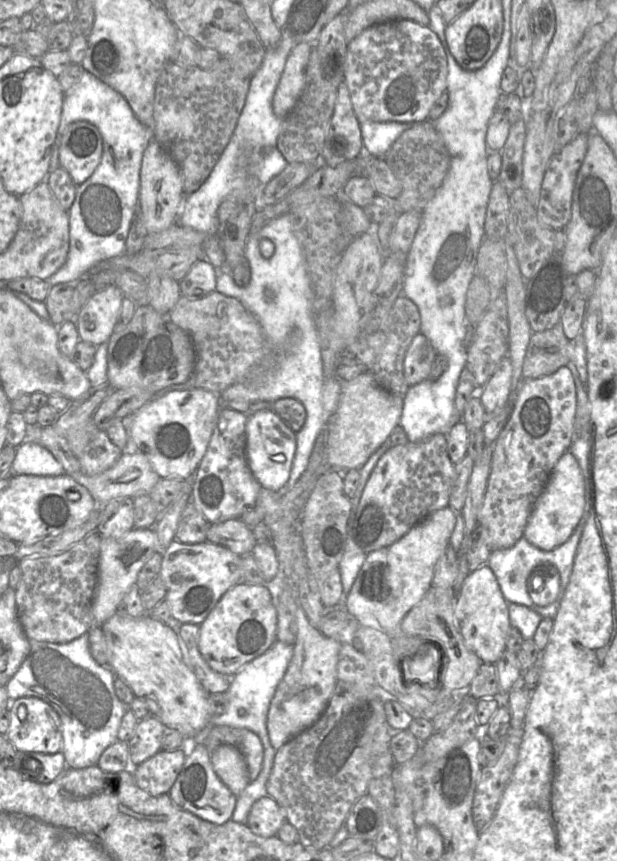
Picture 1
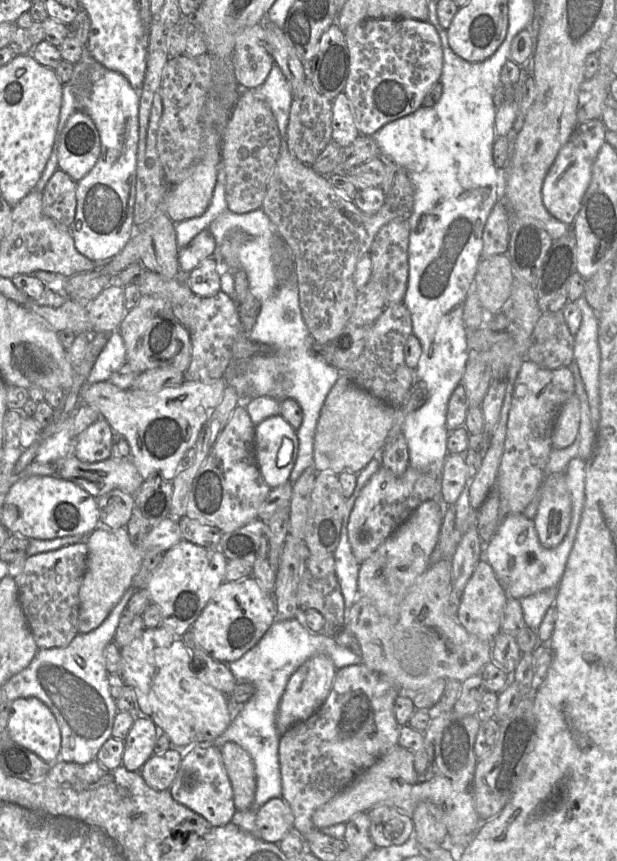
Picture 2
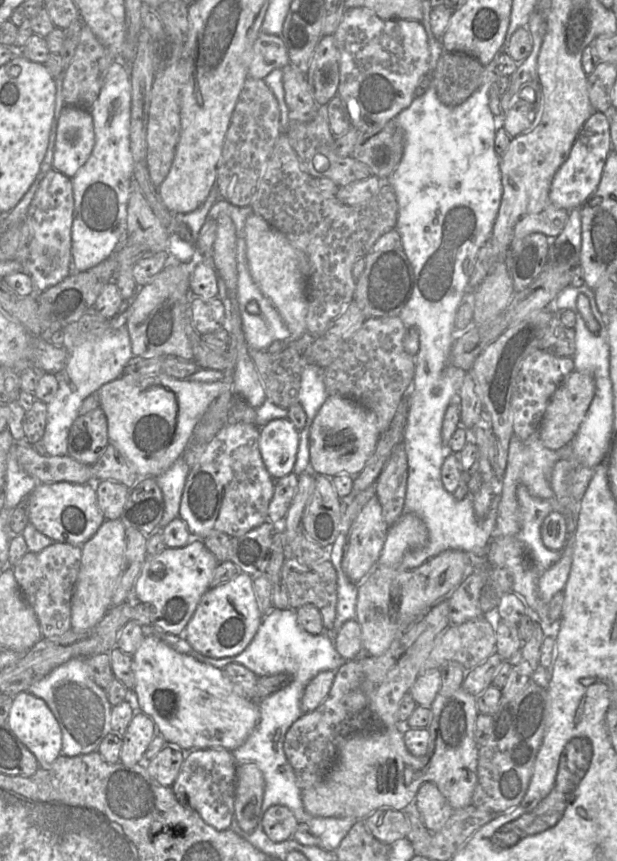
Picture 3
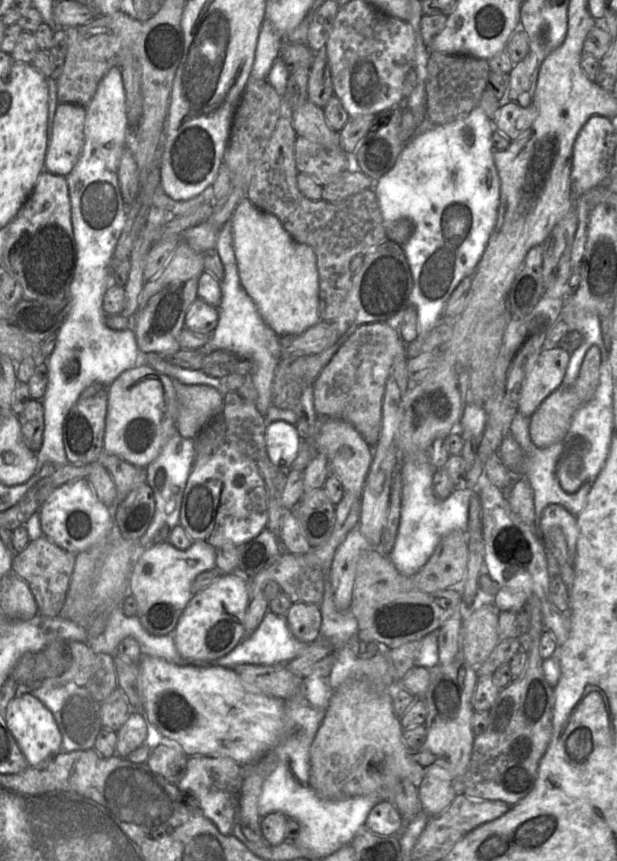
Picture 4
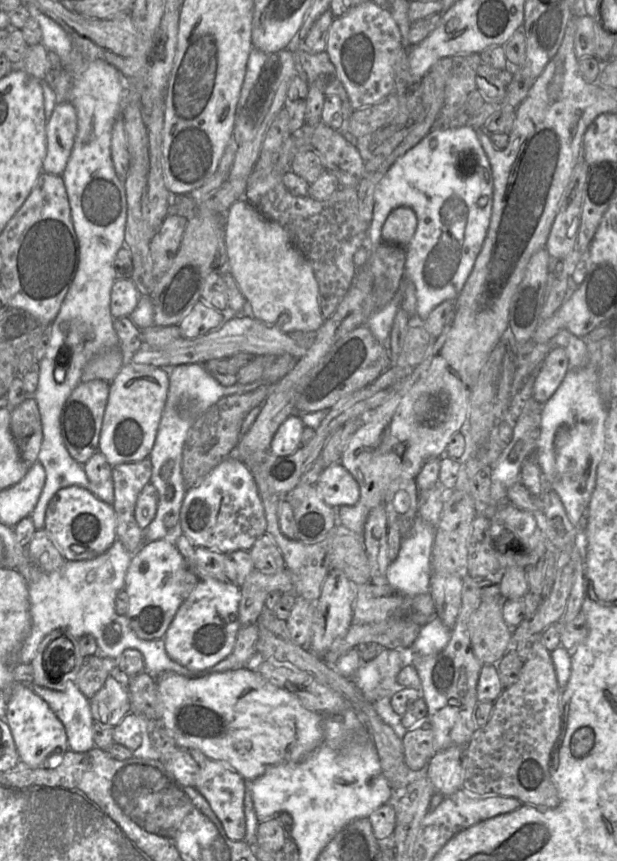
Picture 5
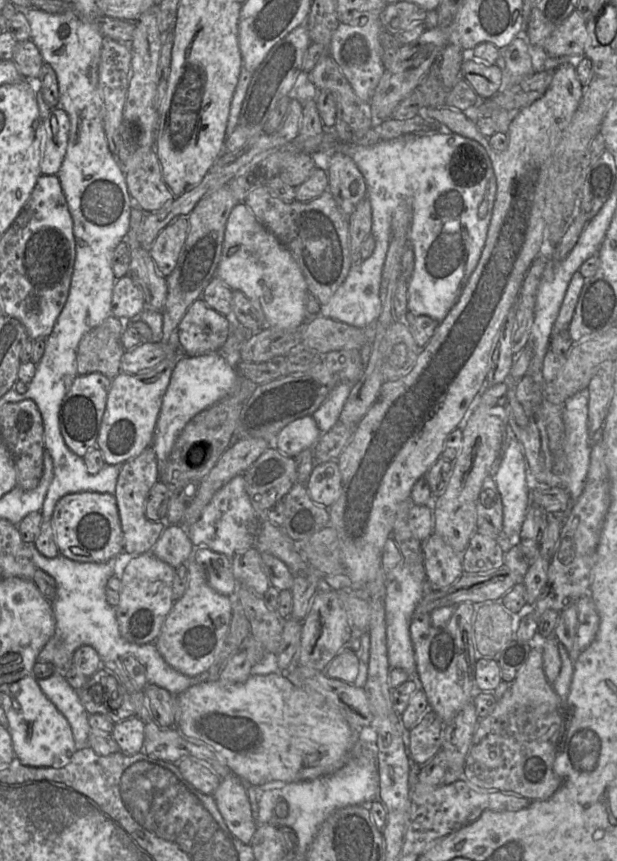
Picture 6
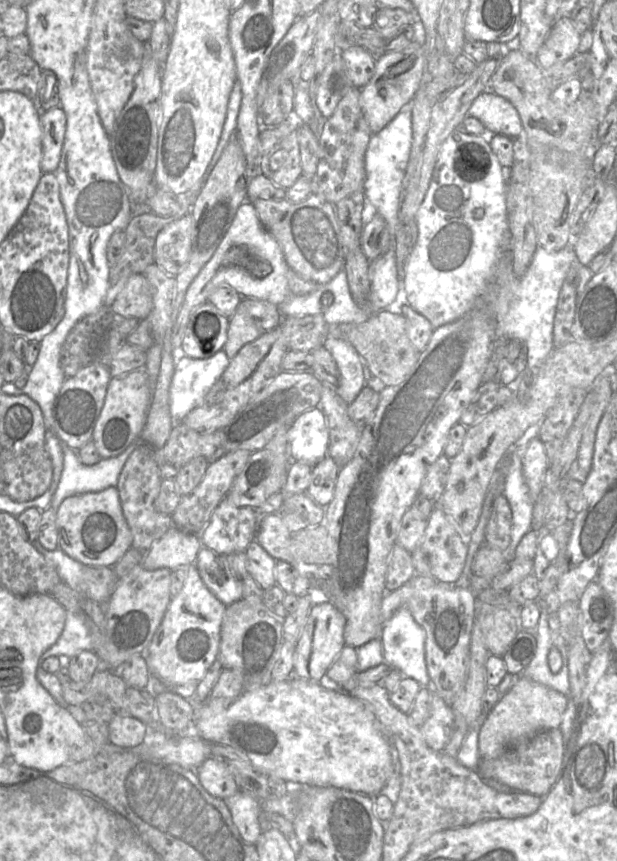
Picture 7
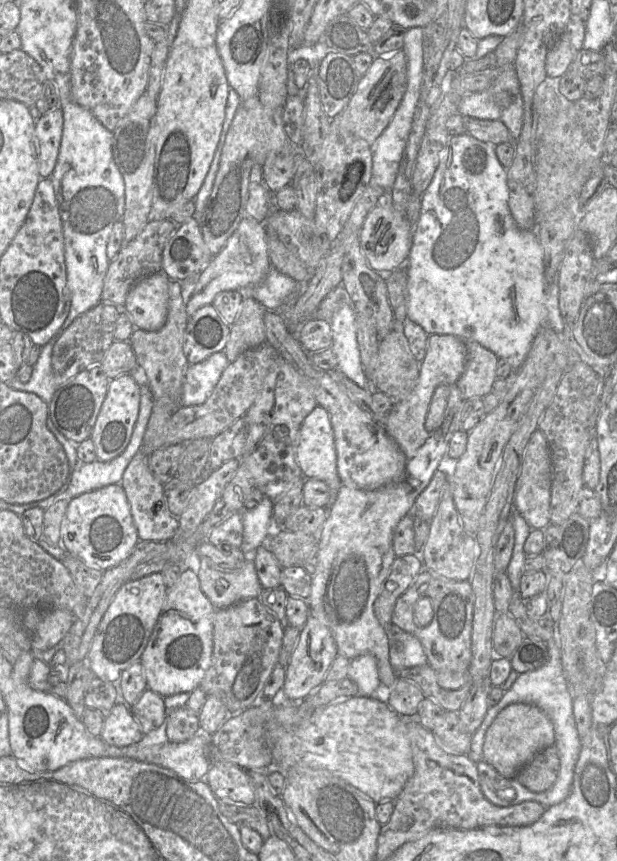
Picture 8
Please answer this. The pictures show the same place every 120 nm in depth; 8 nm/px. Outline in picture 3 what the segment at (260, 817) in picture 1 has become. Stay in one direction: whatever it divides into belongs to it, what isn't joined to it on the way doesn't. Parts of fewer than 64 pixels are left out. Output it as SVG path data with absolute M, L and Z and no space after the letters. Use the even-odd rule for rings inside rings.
M282 805L268 808L261 822L267 837L276 843L292 839L299 824L293 812Z

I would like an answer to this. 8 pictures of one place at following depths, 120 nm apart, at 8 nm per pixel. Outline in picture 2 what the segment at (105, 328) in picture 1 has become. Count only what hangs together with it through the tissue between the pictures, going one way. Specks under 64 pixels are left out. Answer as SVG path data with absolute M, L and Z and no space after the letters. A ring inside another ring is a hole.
M108 285L87 308L91 332L112 333L118 330L126 313L124 290L119 285Z

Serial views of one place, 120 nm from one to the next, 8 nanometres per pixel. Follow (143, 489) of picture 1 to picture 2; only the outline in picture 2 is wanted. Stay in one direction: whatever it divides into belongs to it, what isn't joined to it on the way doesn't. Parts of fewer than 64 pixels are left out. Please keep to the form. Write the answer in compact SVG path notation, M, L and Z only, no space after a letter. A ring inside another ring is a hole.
M72 454L62 461L47 464L56 464L57 476L77 484L93 497L100 497L113 489L134 497L144 481L130 457L90 463L80 461Z

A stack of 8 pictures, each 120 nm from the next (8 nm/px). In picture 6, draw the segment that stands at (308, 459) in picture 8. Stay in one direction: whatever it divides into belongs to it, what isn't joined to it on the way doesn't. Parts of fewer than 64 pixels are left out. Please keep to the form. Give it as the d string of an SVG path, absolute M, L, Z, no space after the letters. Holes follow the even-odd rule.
M312 415L298 418L286 425L277 435L274 446L283 454L296 457L307 448L314 448L322 431Z

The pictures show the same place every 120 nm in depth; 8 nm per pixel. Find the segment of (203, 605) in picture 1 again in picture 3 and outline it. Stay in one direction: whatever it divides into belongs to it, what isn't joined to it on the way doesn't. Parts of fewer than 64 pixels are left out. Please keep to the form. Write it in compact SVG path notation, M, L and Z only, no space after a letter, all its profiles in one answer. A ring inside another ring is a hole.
M191 538L189 543L180 548L166 547L154 557L147 557L133 585L133 598L149 604L155 612L153 626L165 633L183 636L183 630L196 610L202 595L209 589L216 566L219 564L215 556L206 548L203 541Z

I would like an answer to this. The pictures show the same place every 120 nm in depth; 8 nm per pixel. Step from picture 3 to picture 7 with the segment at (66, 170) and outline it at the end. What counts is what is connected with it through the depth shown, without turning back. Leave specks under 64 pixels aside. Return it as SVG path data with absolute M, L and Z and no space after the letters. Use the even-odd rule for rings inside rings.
M62 108L47 111L41 117L43 173L54 173L61 160L67 129L67 118Z

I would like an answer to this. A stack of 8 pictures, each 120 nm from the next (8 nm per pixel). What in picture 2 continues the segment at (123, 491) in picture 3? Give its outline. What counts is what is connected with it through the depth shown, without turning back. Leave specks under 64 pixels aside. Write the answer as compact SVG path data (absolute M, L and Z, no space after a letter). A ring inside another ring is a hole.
M113 489L97 499L99 526L110 529L126 527L134 506L134 497L120 489Z

